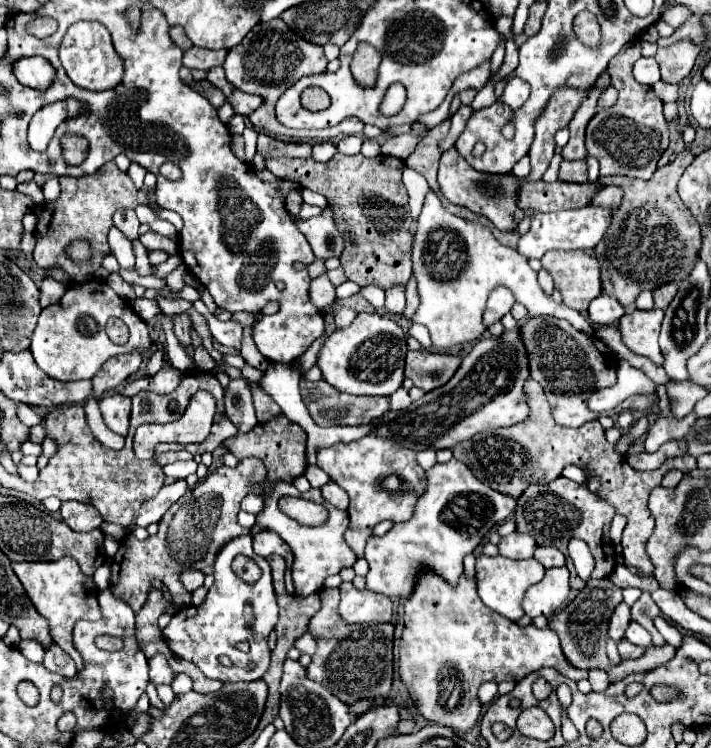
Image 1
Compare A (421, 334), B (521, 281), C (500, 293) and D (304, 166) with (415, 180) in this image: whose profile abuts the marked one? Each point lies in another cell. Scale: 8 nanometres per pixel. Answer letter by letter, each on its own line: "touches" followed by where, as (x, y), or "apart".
A: apart
B: touches (422, 205)
C: apart
D: touches (407, 195)

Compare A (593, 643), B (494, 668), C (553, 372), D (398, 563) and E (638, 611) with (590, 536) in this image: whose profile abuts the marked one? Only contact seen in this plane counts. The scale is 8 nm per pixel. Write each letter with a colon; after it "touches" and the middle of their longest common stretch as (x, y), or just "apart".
A: touches (600, 578)
B: apart
C: apart
D: touches (515, 508)
E: apart

